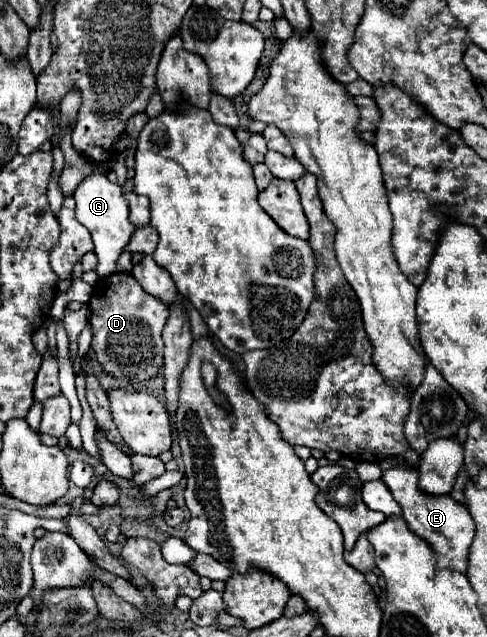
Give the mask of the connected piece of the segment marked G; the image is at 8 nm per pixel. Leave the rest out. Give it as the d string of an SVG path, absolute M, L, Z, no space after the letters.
M94 165L92 173L88 177L84 177L82 183L76 187L74 201L76 201L76 219L92 233L94 253L98 257L96 273L100 277L108 277L114 273L116 261L134 233L134 227L128 221L128 201L124 199L122 187L118 183L112 183L106 177L104 165Z

